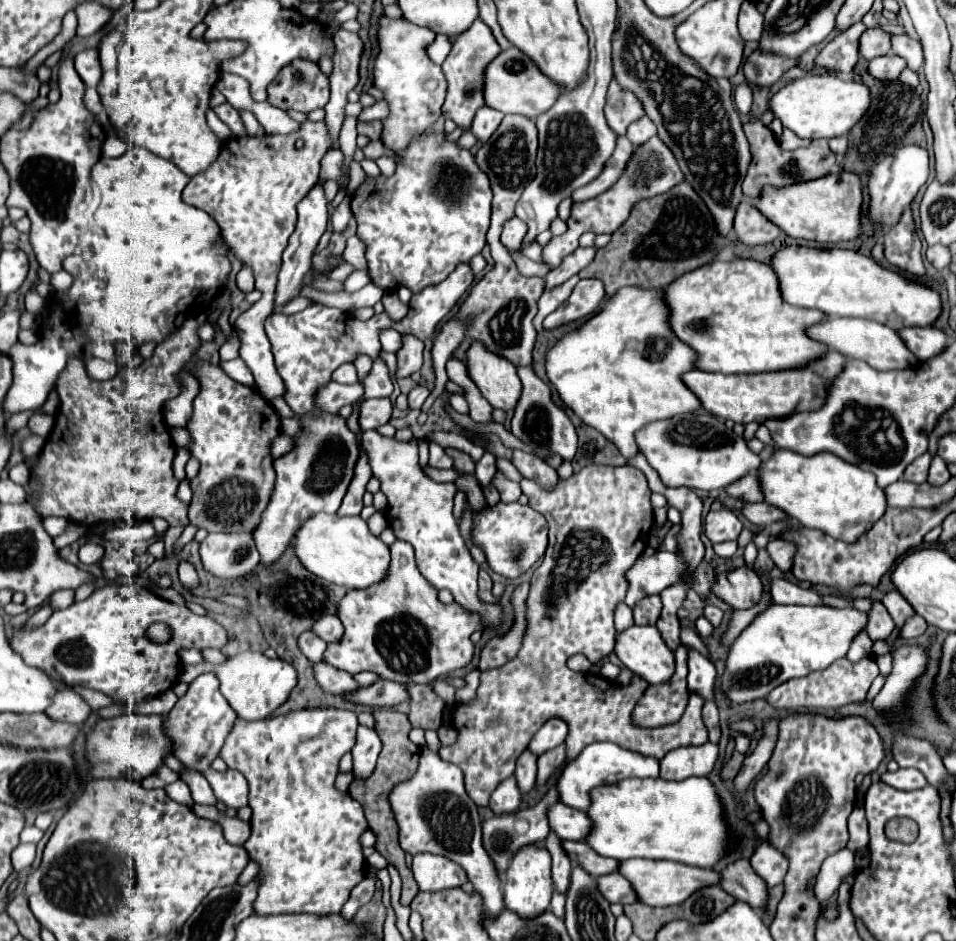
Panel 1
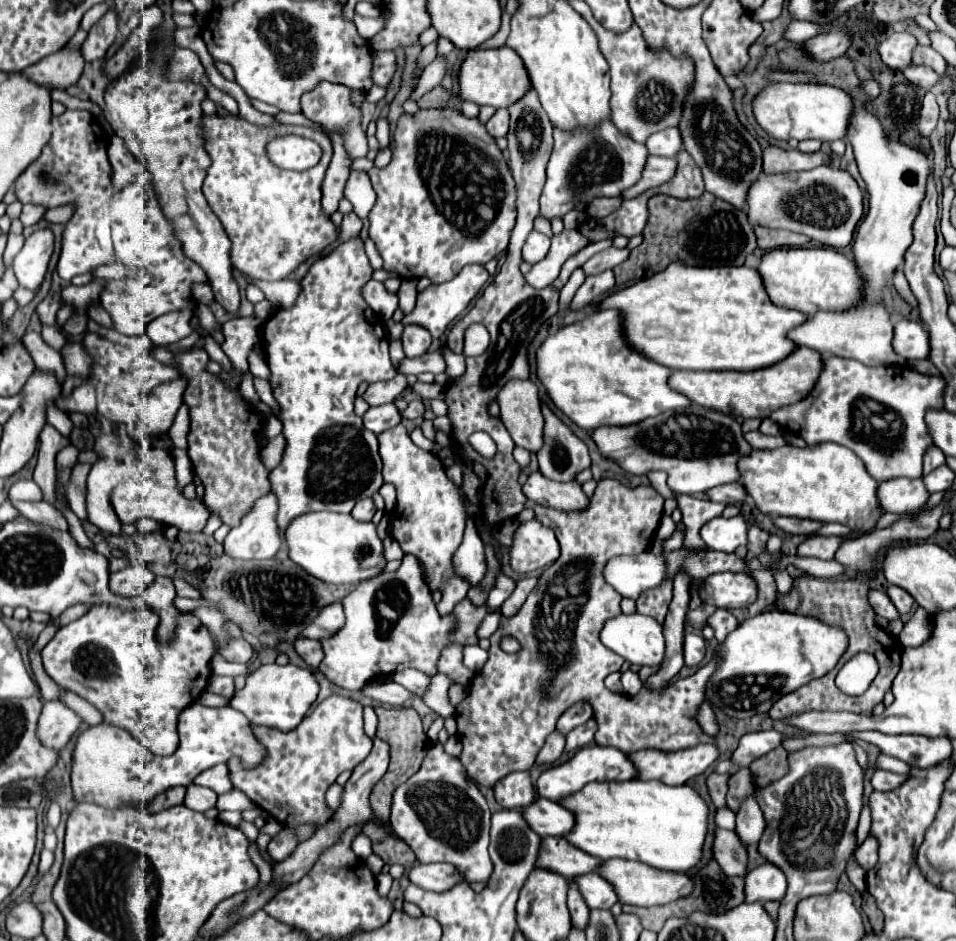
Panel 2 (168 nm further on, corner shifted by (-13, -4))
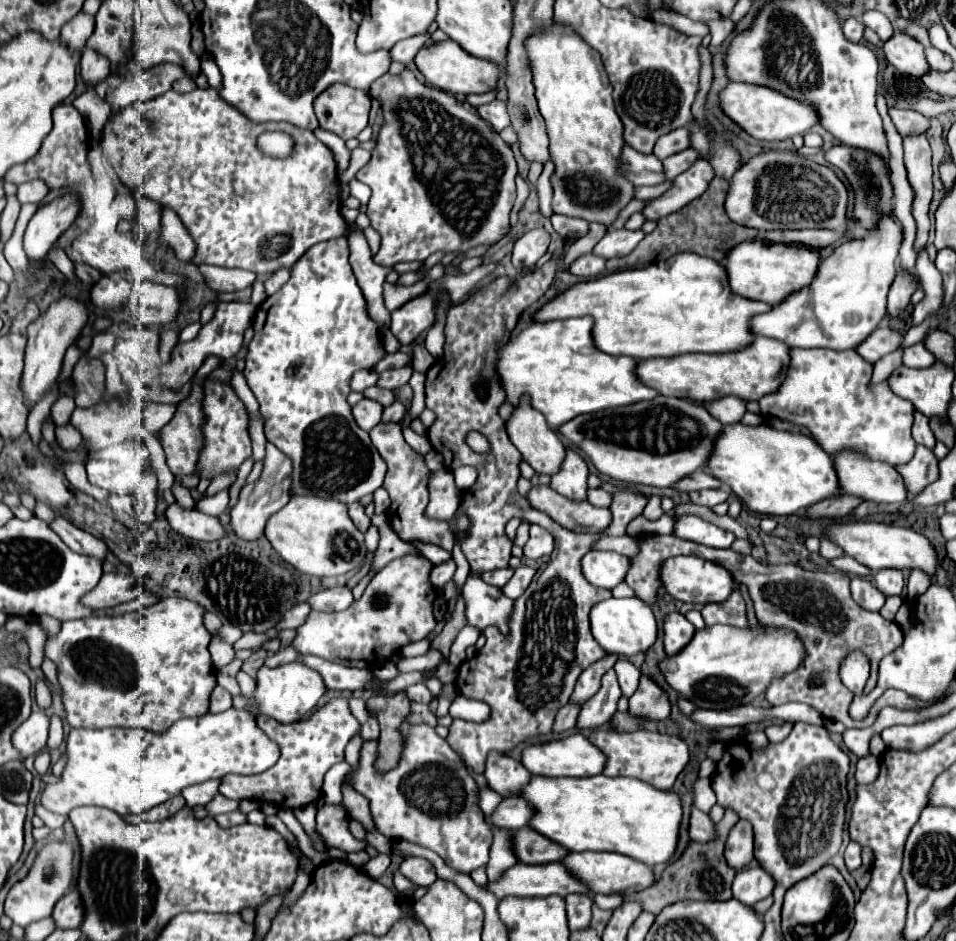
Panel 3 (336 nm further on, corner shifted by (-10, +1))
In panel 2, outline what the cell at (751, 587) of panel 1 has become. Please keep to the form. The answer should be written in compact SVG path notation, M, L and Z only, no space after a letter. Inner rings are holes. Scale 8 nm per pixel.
M719 573L719 575L711 575L703 581L703 585L699 589L699 595L701 595L703 603L715 605L715 607L743 609L743 607L757 601L757 581L747 573Z

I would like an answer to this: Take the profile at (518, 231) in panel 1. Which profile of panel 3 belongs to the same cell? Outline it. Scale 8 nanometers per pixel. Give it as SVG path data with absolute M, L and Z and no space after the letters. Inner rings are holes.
M536 228L526 232L522 238L514 242L512 250L512 264L516 270L524 266L534 266L548 250L550 244L550 234L544 228Z

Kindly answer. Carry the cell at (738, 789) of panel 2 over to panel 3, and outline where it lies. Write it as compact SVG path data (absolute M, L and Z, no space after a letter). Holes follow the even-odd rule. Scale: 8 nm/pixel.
M726 810L724 818L716 824L716 836L710 842L688 842L686 850L682 852L682 856L668 864L662 872L662 876L654 882L654 886L640 890L636 894L628 894L624 900L638 900L642 902L642 908L646 912L652 912L654 916L668 904L674 904L676 900L730 900L732 898L732 878L736 872L732 872L732 868L728 868L728 864L724 864L724 842L728 838L728 832L732 830L732 826L738 822L738 816L732 810Z

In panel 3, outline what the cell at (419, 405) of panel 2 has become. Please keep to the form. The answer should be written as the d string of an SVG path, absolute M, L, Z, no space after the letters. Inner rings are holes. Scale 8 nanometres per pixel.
M394 402L388 408L384 408L382 422L400 422L404 418L404 414L406 414L406 408L400 402Z

